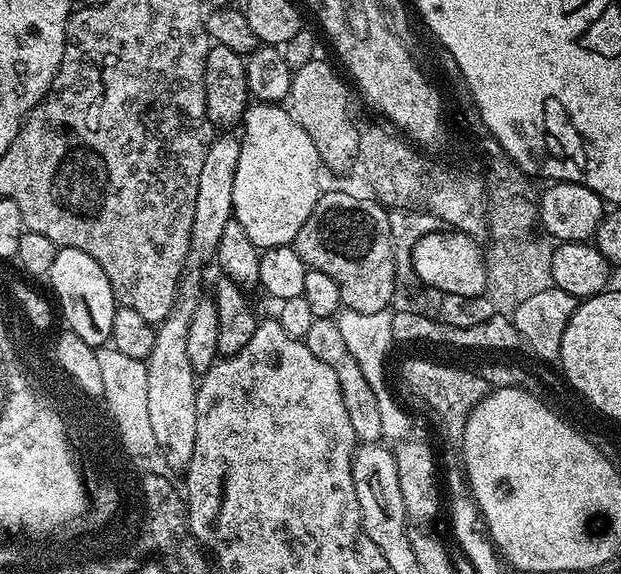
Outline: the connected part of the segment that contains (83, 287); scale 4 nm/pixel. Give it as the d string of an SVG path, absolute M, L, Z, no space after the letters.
M58 247L55 254L55 260L51 263L51 268L47 275L47 281L53 292L57 295L55 298L56 307L61 307L59 316L65 319L64 327L70 332L74 332L83 338L84 342L90 344L94 349L108 345L112 341L111 326L115 322L115 310L119 307L117 299L113 297L111 290L111 282L107 278L107 274L103 274L103 266L99 266L99 262L95 262L95 258L91 258L91 254L83 254L83 250L75 250L74 248Z

